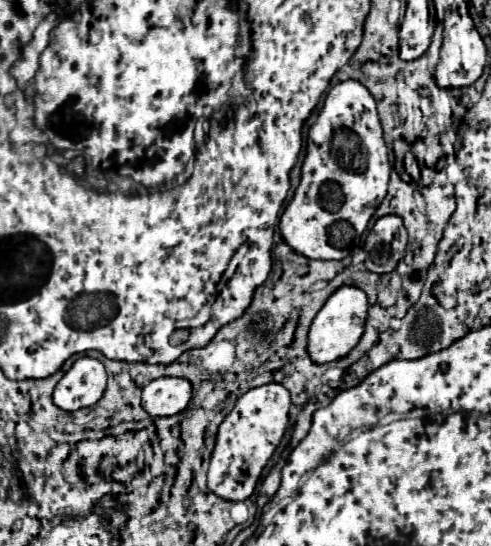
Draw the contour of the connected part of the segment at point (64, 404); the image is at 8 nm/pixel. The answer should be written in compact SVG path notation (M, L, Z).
M78 358L54 390L54 404L66 412L94 406L106 390L106 368L100 360Z

